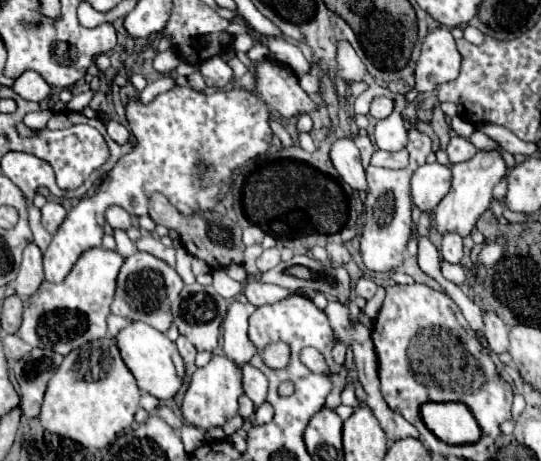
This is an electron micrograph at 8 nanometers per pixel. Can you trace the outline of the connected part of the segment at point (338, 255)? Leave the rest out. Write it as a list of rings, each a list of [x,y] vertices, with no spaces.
[[[327,244],[327,252],[329,252],[329,258],[337,264],[347,264],[351,260],[351,254],[343,244]]]

